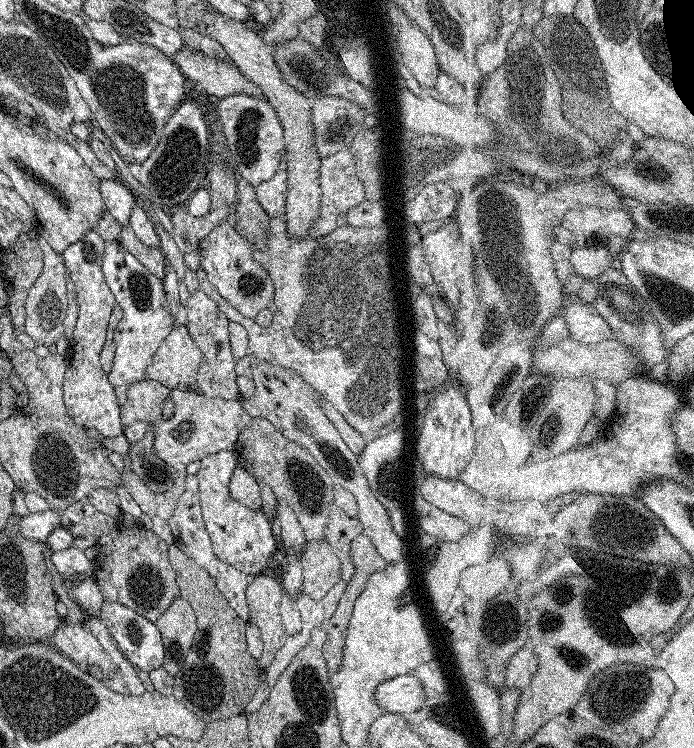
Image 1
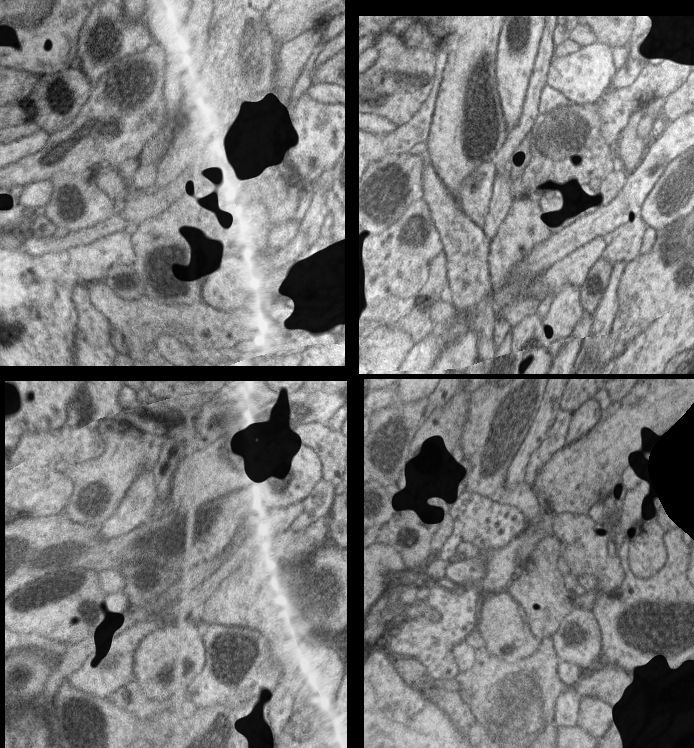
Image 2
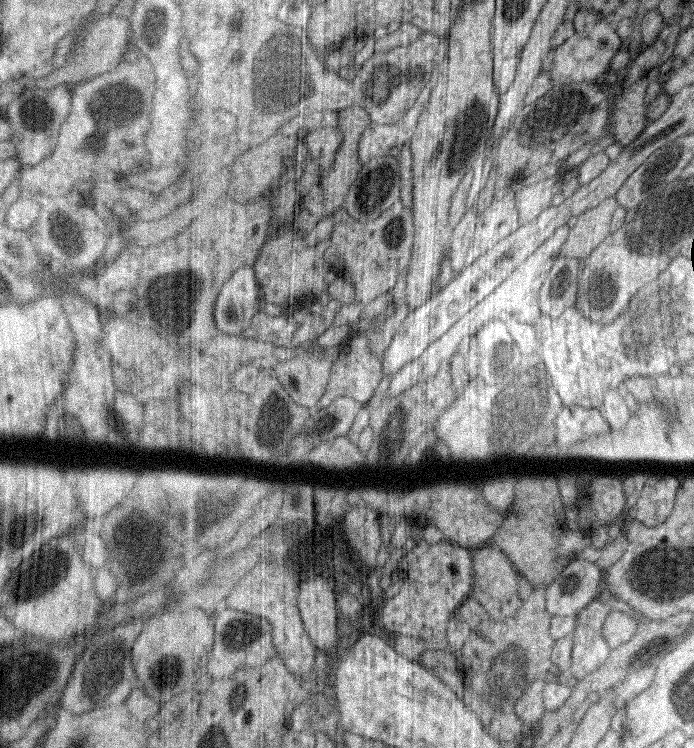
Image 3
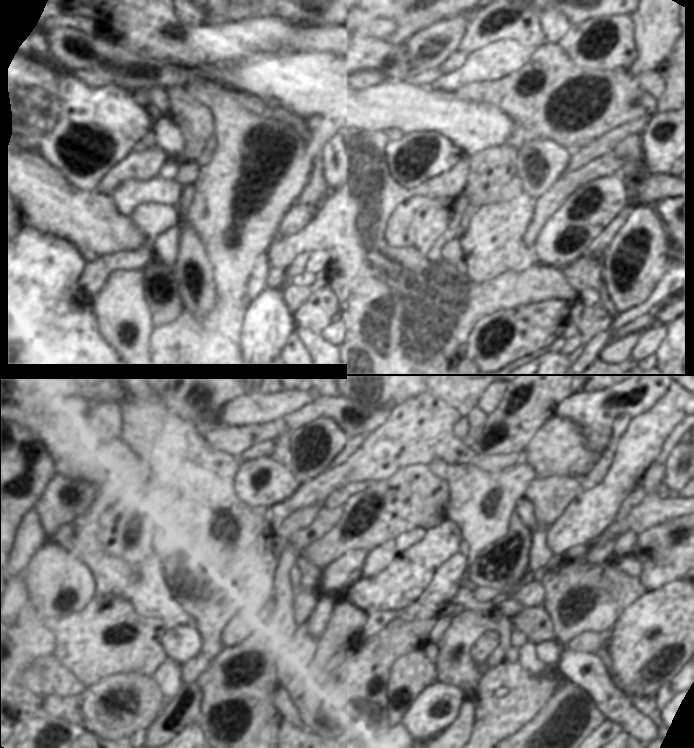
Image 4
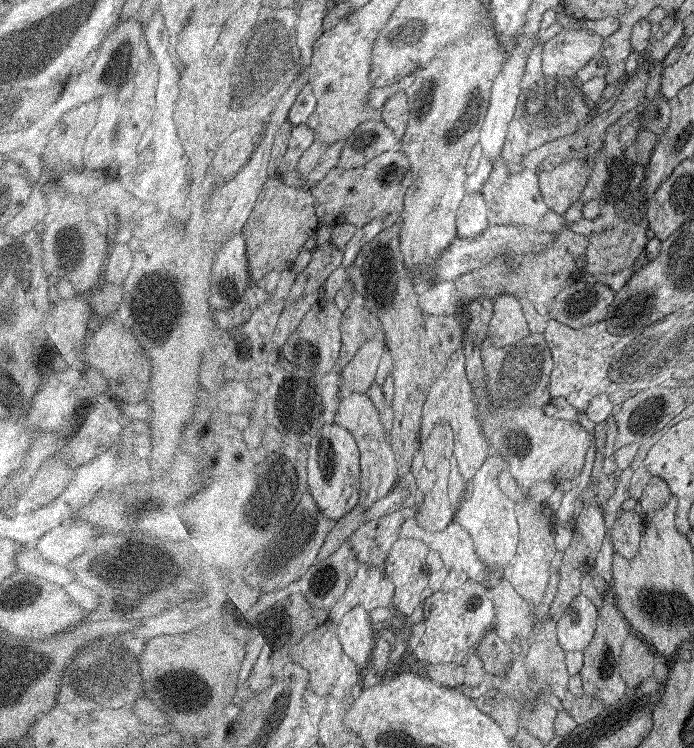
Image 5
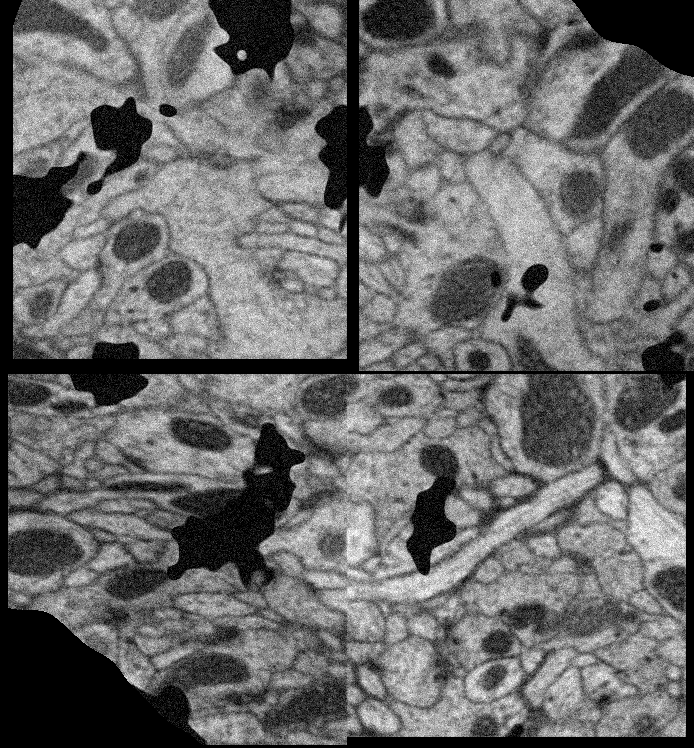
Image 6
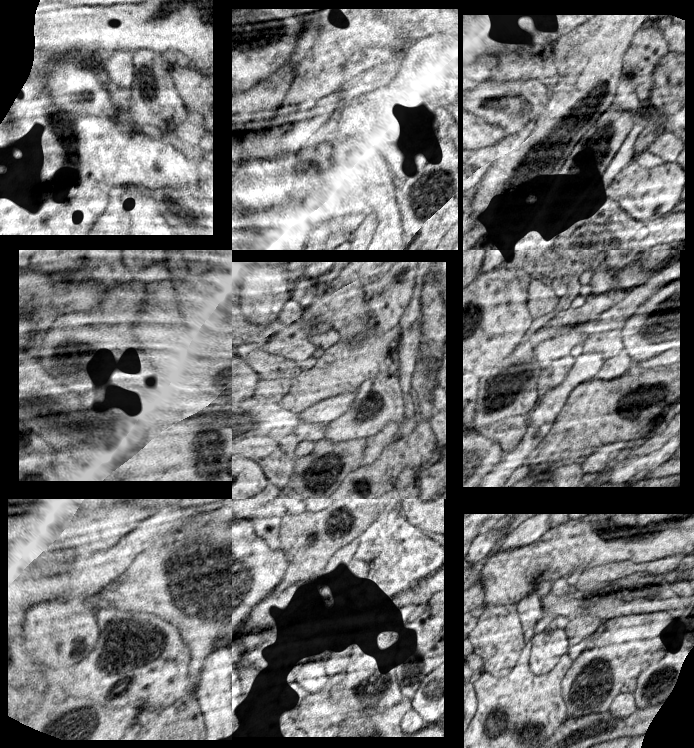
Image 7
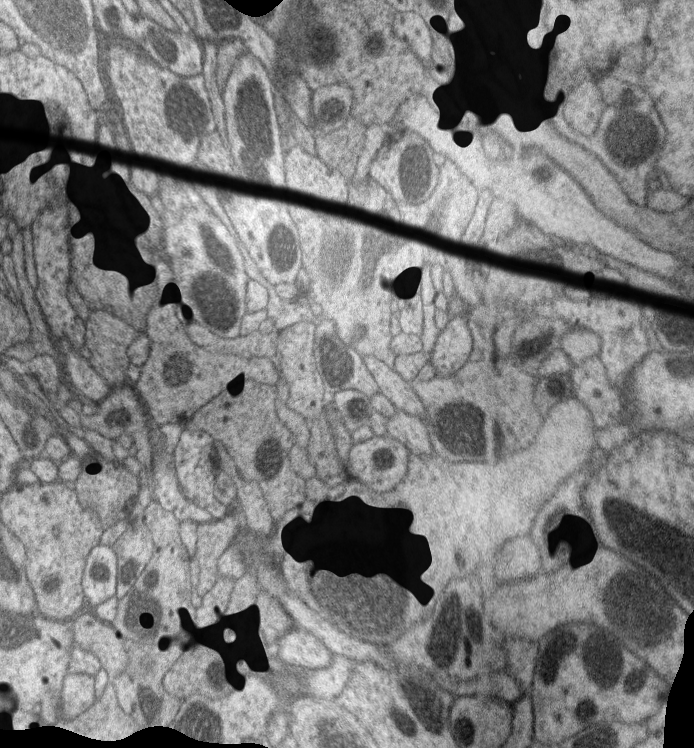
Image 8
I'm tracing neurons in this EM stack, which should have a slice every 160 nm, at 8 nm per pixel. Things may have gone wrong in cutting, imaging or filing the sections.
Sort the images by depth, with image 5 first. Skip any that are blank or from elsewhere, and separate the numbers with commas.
5, 3, 2, 7, 6, 8, 4, 1

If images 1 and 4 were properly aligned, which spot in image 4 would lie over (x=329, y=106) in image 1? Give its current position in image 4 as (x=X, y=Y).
(x=550, y=168)

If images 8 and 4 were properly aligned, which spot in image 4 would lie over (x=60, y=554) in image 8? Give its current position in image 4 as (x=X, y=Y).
(x=483, y=713)

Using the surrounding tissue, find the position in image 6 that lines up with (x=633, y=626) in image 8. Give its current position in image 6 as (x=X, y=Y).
(x=669, y=136)

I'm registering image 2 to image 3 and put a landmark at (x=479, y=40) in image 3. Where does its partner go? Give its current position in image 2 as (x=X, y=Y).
(x=488, y=43)

